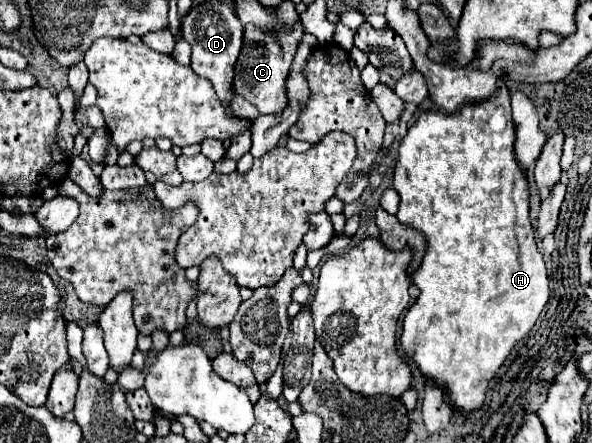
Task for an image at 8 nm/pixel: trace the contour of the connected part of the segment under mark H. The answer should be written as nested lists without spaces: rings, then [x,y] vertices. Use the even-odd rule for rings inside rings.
[[[501,91],[501,95],[495,95],[487,101],[481,103],[467,103],[455,113],[441,113],[437,109],[425,111],[419,115],[419,119],[409,127],[407,135],[399,143],[399,157],[395,163],[395,173],[393,173],[393,189],[399,193],[401,203],[397,211],[397,219],[403,225],[419,229],[427,237],[427,253],[423,257],[421,267],[413,273],[413,283],[419,287],[419,297],[415,303],[409,307],[405,319],[403,319],[403,335],[401,335],[401,347],[403,351],[415,361],[419,371],[433,381],[437,381],[441,387],[445,387],[451,393],[451,401],[459,411],[471,413],[481,409],[485,401],[485,393],[489,387],[489,381],[495,377],[507,355],[511,353],[513,345],[521,341],[535,325],[539,313],[543,311],[547,299],[549,299],[549,281],[547,281],[547,271],[545,271],[545,261],[543,255],[537,249],[535,243],[535,231],[529,219],[529,183],[525,177],[525,169],[519,165],[515,157],[515,125],[511,119],[511,99],[507,91]]]

